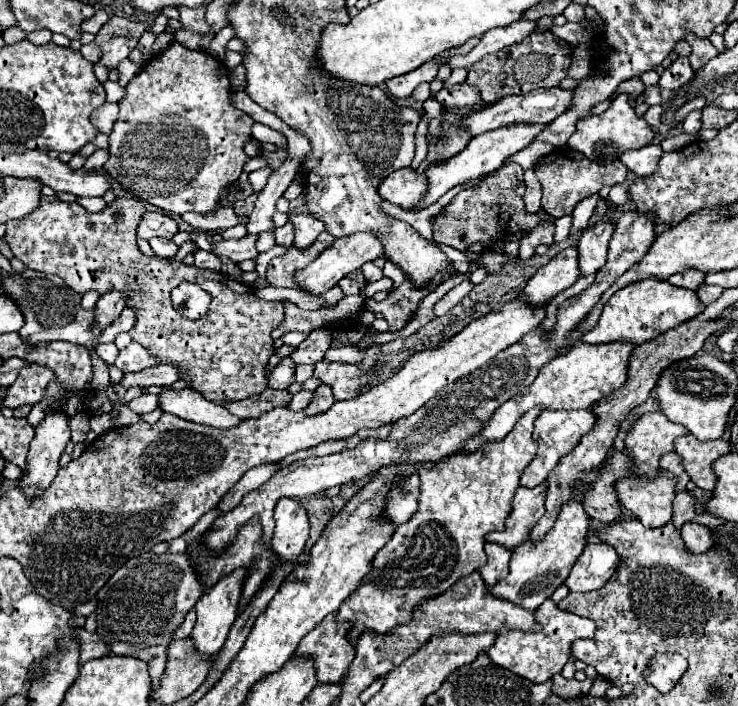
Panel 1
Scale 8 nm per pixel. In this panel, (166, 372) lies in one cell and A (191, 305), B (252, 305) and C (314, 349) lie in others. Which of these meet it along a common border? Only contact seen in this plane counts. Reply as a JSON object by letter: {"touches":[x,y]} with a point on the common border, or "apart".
{"A":"apart","B":{"touches":[174,365]},"C":"apart"}

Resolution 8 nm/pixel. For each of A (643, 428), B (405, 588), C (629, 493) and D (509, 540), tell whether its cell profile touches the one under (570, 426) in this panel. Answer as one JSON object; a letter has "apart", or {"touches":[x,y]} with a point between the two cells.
{"A":"apart","B":{"touches":[537,447]},"C":"apart","D":{"touches":[534,486]}}

